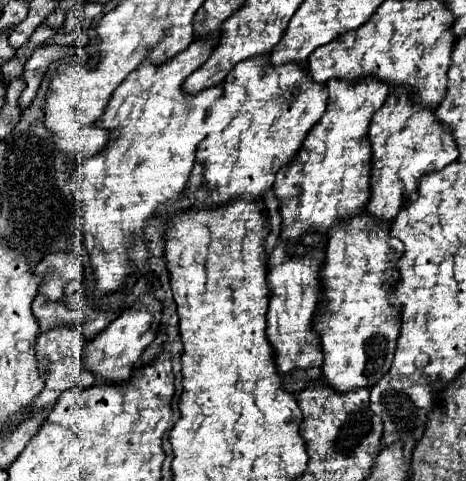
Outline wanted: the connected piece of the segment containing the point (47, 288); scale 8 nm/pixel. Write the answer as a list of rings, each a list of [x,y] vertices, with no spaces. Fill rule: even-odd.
[[[52,253],[34,267],[34,273],[42,277],[38,293],[48,301],[58,301],[64,285],[82,275],[82,263],[72,253]]]

